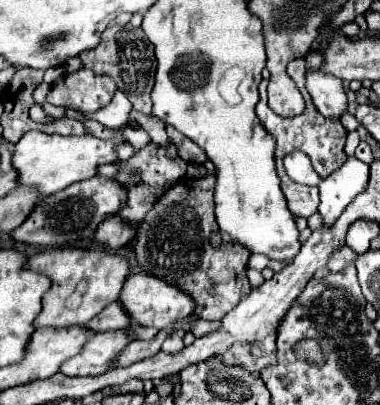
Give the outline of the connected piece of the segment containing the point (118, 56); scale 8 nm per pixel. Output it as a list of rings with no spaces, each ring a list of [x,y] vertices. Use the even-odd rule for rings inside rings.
[[[110,25],[102,33],[102,41],[96,49],[80,53],[84,67],[94,71],[96,75],[108,75],[116,87],[130,99],[132,107],[140,113],[152,113],[152,101],[150,101],[150,91],[154,87],[154,73],[156,73],[156,57],[154,57],[154,47],[146,41],[142,41],[144,31],[134,29],[132,25]]]

